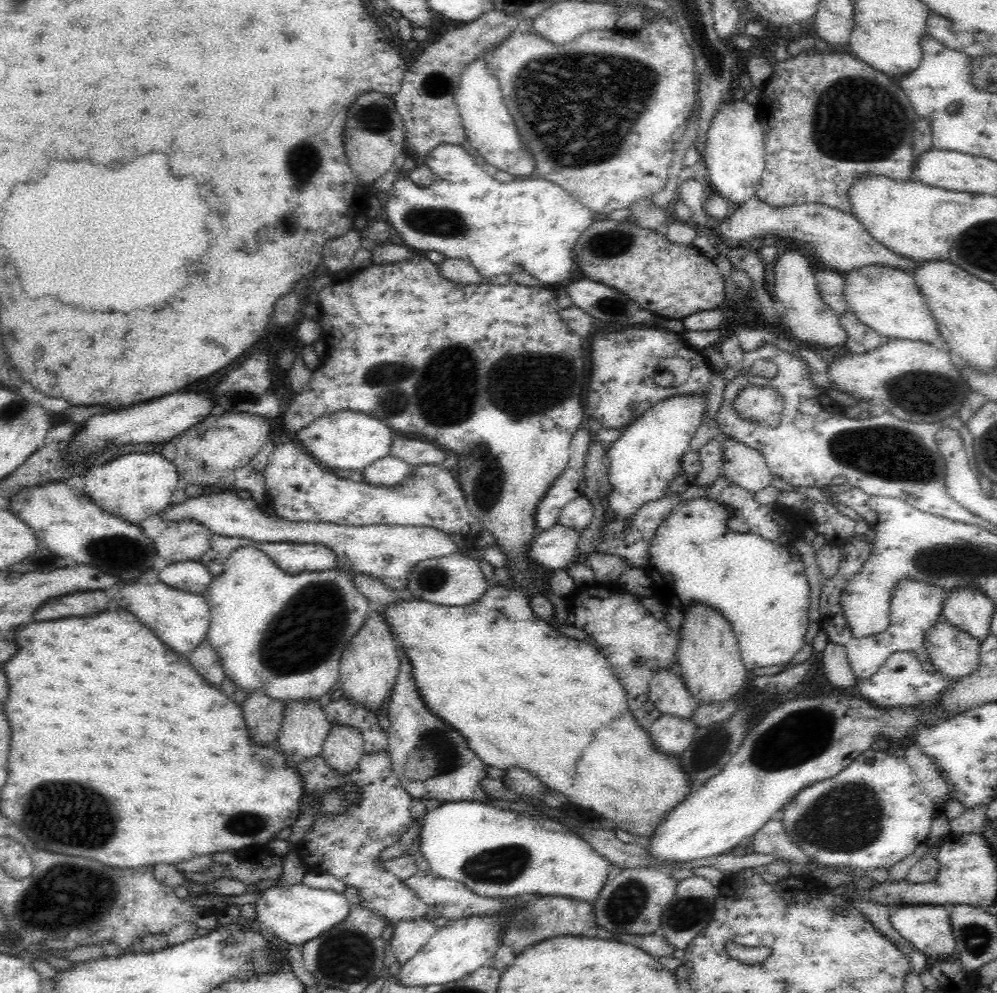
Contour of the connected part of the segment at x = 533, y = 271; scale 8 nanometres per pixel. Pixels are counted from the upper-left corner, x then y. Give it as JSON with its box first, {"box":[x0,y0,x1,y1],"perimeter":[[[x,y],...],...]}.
{"box":[385,144,597,287],"perimeter":[[[446,144],[434,148],[427,156],[427,160],[434,166],[436,173],[435,180],[428,186],[428,188],[422,188],[417,186],[412,180],[409,180],[405,174],[400,174],[398,180],[394,184],[394,188],[387,191],[389,196],[388,202],[385,204],[386,220],[394,226],[396,232],[400,234],[404,245],[414,252],[426,252],[436,251],[444,255],[444,259],[460,259],[466,260],[468,263],[472,263],[472,266],[476,268],[482,280],[494,280],[497,276],[505,274],[511,276],[512,274],[526,272],[532,276],[535,276],[540,280],[540,284],[544,287],[550,286],[550,284],[558,284],[558,282],[564,282],[566,278],[572,276],[572,264],[574,264],[575,255],[574,248],[580,235],[597,219],[590,209],[582,206],[581,202],[578,202],[568,191],[565,191],[560,186],[552,184],[552,182],[546,182],[546,180],[520,180],[520,178],[514,178],[512,182],[499,182],[486,174],[482,170],[482,166],[478,166],[474,161],[474,158],[463,148],[462,145]]]}

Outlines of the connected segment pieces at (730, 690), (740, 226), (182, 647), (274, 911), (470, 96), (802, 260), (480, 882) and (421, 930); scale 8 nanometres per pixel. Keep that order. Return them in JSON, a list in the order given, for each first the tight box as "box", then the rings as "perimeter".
[{"box":[675,606,746,704],"perimeter":[[[694,606],[684,614],[679,632],[679,645],[675,671],[680,675],[688,692],[698,704],[734,701],[746,682],[745,665],[737,645],[731,623],[723,614],[708,606]]]},{"box":[719,197,919,275],"perimeter":[[[756,197],[748,199],[740,206],[734,206],[733,211],[720,224],[719,230],[725,241],[733,246],[753,237],[768,239],[770,234],[784,238],[788,236],[800,242],[810,242],[812,252],[816,252],[822,260],[820,266],[826,266],[842,275],[864,266],[896,268],[912,275],[919,265],[874,240],[853,214],[823,204],[800,203],[798,206],[774,207]]]},{"box":[114,581,211,656],"perimeter":[[[136,581],[120,588],[114,596],[116,604],[130,610],[134,616],[140,618],[146,626],[150,626],[156,636],[174,652],[188,656],[196,652],[196,647],[207,640],[207,633],[211,624],[210,606],[200,594],[192,594],[176,590],[162,582],[156,584],[140,583]]]},{"box":[255,883,351,946],"perimeter":[[[300,883],[282,887],[268,887],[255,902],[257,922],[284,942],[302,946],[305,942],[324,934],[344,922],[350,914],[351,904],[342,892]]]},{"box":[454,57,535,176],"perimeter":[[[478,57],[464,68],[454,95],[467,141],[486,160],[486,164],[492,164],[512,176],[528,176],[535,172],[534,158],[522,146],[514,120],[504,104],[499,82],[483,57]]]},{"box":[774,250,848,346],"perimeter":[[[794,250],[778,254],[774,264],[774,294],[782,302],[784,313],[782,320],[789,328],[790,337],[799,343],[809,346],[844,346],[848,336],[840,326],[838,317],[824,302],[815,279],[816,262]]]},{"box":[418,801,612,902],"perimeter":[[[446,801],[429,806],[421,824],[418,845],[432,876],[458,881],[466,889],[483,897],[510,898],[536,892],[547,897],[572,896],[572,899],[594,902],[612,864],[598,855],[588,841],[568,832],[570,830],[562,824],[542,816],[508,812],[478,801]]]},{"box":[390,918,437,964],"perimeter":[[[424,918],[395,922],[390,939],[396,961],[404,964],[415,957],[437,929],[434,922],[428,922]]]}]

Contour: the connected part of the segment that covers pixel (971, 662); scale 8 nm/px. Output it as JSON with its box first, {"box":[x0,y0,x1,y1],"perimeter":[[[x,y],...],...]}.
{"box":[925,622,980,679],"perimeter":[[[938,622],[926,637],[925,645],[932,665],[952,679],[963,679],[980,666],[980,641],[951,626]]]}

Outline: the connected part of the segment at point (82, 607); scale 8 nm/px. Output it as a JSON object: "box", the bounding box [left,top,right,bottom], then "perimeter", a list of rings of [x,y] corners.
{"box":[32,590,108,620],"perimeter":[[[102,590],[96,592],[78,592],[60,596],[52,602],[46,602],[46,606],[40,606],[36,614],[32,614],[32,620],[54,620],[54,618],[66,618],[66,616],[88,616],[94,608],[108,608],[108,600]]]}

